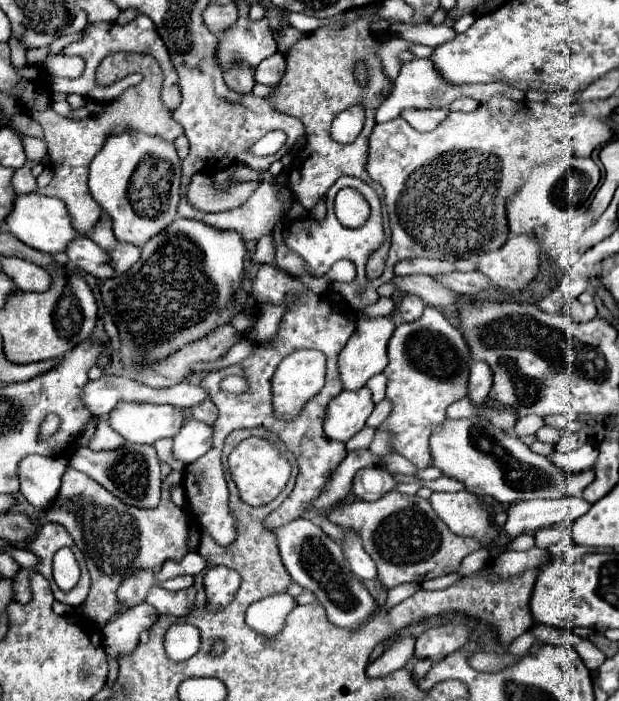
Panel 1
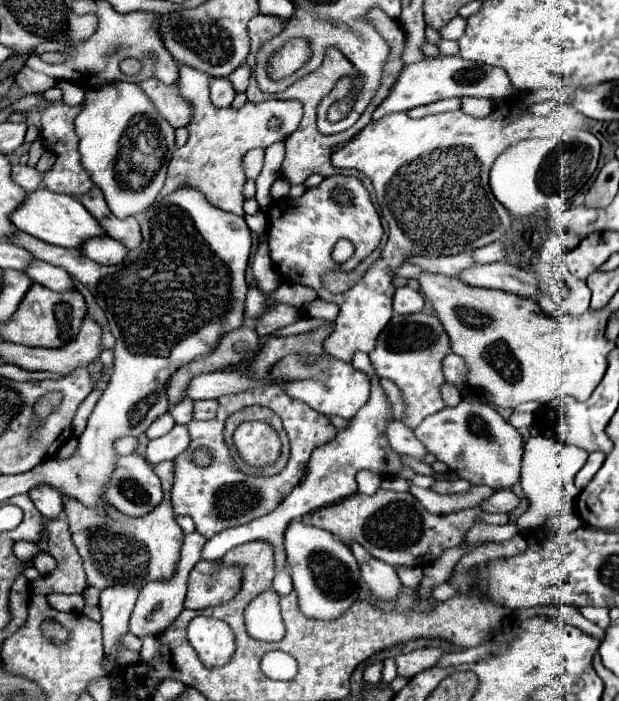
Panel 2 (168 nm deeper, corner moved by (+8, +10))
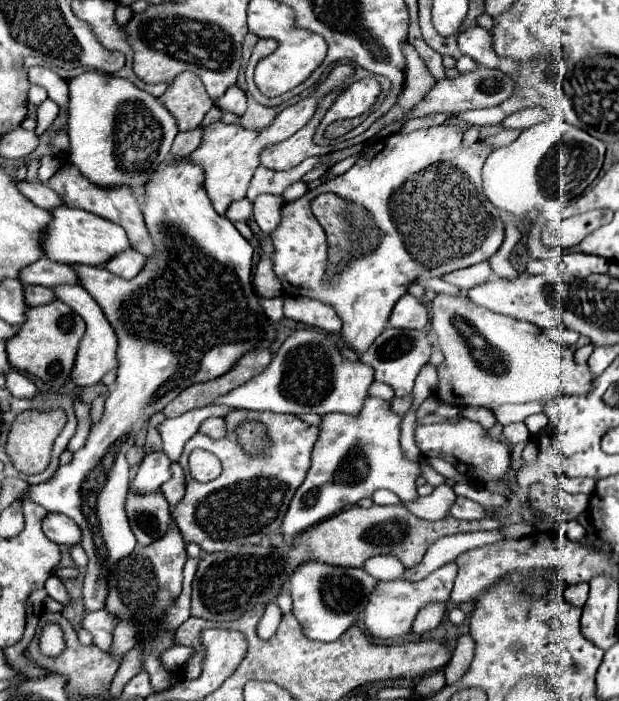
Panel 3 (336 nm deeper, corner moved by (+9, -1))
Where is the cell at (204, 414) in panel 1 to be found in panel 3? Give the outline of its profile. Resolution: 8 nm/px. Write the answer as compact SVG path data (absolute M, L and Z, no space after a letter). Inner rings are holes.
M208 418L200 424L200 432L212 438L224 438L226 436L226 424L224 418Z

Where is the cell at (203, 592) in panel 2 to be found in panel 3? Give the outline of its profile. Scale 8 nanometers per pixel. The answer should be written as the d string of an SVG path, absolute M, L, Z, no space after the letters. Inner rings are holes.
M374 504L372 508L350 506L348 510L342 510L340 514L304 530L292 542L282 544L280 548L242 546L238 550L206 554L192 582L192 616L216 622L236 620L252 606L260 602L262 604L272 602L278 596L280 588L284 586L286 578L290 578L296 566L306 560L320 560L326 564L360 568L364 560L372 556L390 554L398 556L406 568L412 568L422 562L428 546L442 536L458 532L476 532L476 530L498 530L498 528L502 528L502 522L496 518L466 522L448 516L436 522L428 522L414 516L404 504L398 506Z

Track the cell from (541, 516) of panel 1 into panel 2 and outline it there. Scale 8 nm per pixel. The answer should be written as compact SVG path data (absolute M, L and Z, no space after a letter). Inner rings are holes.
M495 491L487 501L479 507L489 513L509 513L519 505L519 497L513 491Z

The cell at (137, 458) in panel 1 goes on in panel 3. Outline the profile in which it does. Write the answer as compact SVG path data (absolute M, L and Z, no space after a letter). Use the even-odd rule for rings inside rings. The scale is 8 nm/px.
M130 488L126 500L126 514L140 546L154 542L154 538L160 538L170 524L170 510L162 490L134 492L134 488Z

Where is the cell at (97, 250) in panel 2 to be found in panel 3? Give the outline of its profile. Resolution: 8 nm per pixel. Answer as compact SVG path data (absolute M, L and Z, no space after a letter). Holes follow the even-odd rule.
M124 250L124 252L118 252L116 256L112 256L104 268L108 272L114 272L116 276L122 276L122 278L134 278L142 266L146 262L146 256L134 252L134 250Z

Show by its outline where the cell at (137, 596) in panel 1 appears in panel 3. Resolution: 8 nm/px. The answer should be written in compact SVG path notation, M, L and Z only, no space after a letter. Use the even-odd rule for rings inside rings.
M106 608L86 614L82 620L82 628L86 628L92 636L94 636L94 644L102 650L102 652L110 652L110 644L112 644L112 634L114 628L118 626L118 616L110 616L110 612L106 612Z

